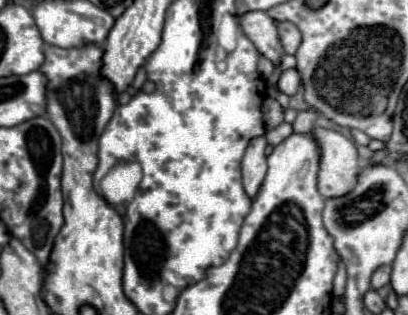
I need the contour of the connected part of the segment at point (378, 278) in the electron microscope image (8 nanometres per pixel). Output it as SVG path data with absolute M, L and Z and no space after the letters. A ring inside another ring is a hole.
M380 266L380 268L372 274L372 288L378 290L378 288L386 286L386 284L390 282L390 272L392 272L390 266Z

